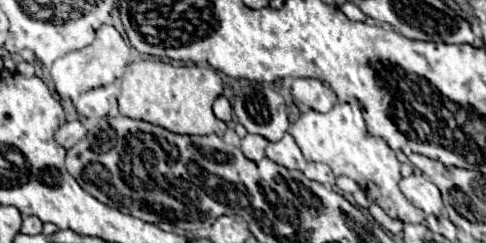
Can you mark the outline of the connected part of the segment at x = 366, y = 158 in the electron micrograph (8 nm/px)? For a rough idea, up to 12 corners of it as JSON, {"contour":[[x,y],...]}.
{"contour":[[338,103],[290,127],[306,161],[354,179],[392,219],[424,223],[400,161]]}

